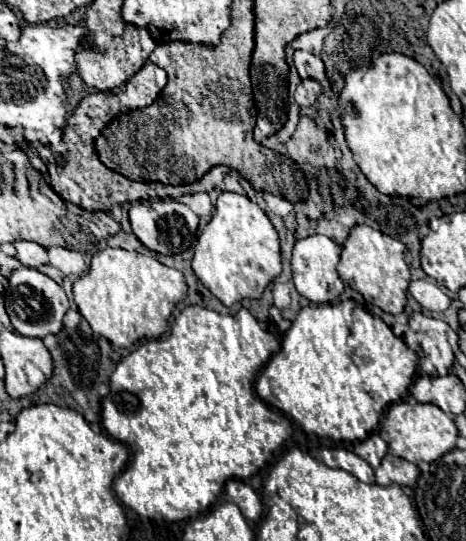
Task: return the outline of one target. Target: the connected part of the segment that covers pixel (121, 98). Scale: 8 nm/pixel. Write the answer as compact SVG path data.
M147 61L143 65L143 69L129 79L129 91L121 91L121 93L95 91L91 95L85 95L79 101L79 105L75 107L73 114L67 120L66 127L63 129L62 141L65 143L65 153L59 153L57 147L51 153L53 165L55 165L55 167L49 167L51 187L55 189L55 193L61 199L65 199L69 203L75 203L75 205L79 205L79 207L83 207L87 211L109 211L111 207L117 207L117 205L123 205L123 203L133 203L133 201L143 201L143 199L155 199L155 197L179 199L181 195L187 195L187 193L211 191L213 187L223 183L223 177L227 175L227 167L213 167L207 173L207 179L201 179L203 183L197 181L195 185L173 187L173 185L163 185L163 183L137 183L137 181L131 181L131 179L107 169L99 161L99 157L97 157L97 153L93 149L93 141L96 141L101 135L104 126L101 123L111 121L119 113L151 105L165 85L167 85L167 73L161 67Z

